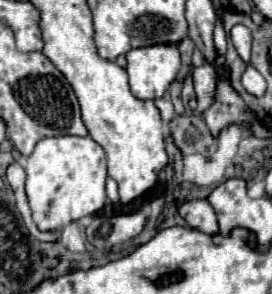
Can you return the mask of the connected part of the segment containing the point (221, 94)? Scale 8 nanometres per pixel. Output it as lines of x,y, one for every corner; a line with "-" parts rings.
218,80
218,90
216,90
216,102
204,112
204,120
214,136
230,124
242,124
242,122
252,122
254,114
246,110
246,104
242,98
232,90
228,80

